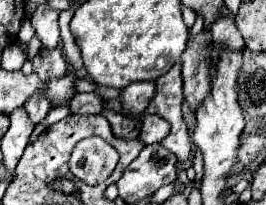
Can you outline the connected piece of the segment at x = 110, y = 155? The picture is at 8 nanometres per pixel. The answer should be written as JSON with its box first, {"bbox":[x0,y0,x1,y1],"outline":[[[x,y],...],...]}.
{"bbox":[69,137,117,185],"outline":[[[87,137],[79,141],[71,153],[69,171],[87,185],[107,181],[115,171],[117,151],[101,137]]]}

